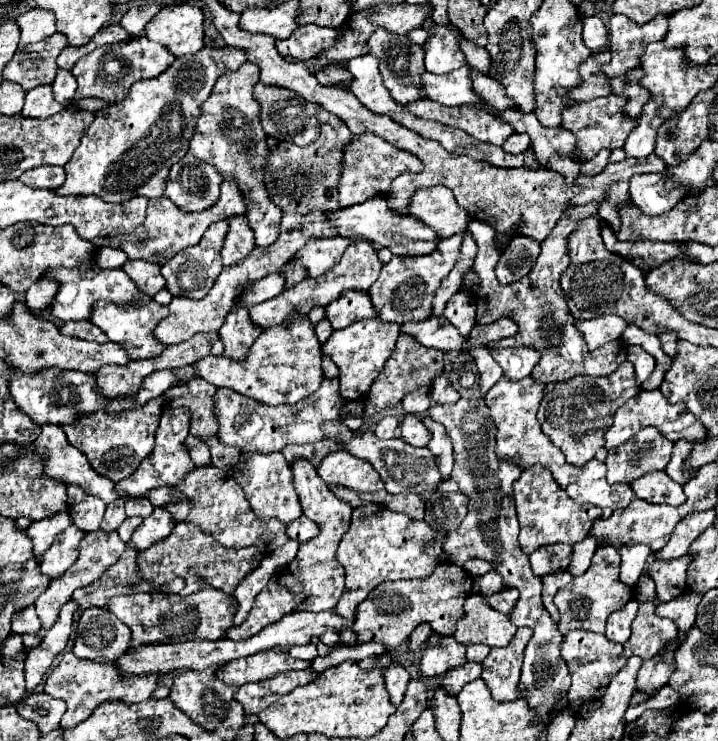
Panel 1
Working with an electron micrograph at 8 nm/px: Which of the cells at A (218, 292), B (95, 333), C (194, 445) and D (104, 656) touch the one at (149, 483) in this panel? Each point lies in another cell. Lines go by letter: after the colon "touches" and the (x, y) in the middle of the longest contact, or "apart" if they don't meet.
A: apart
B: apart
C: touches (189, 452)
D: apart

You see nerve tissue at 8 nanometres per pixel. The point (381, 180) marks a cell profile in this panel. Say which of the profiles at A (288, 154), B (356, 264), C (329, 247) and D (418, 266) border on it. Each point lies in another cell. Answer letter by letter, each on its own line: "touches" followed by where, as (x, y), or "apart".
A: touches (340, 170)
B: apart
C: apart
D: apart

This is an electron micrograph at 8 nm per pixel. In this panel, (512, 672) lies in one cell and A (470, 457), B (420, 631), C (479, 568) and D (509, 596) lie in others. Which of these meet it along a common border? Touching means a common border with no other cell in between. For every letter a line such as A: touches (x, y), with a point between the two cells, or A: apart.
A: touches (523, 655)
B: apart
C: apart
D: apart

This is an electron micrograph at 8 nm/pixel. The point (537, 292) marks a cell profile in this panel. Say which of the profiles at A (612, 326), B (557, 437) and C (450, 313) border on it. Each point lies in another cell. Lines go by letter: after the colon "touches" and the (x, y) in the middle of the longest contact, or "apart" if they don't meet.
A: touches (585, 340)
B: touches (593, 375)
C: touches (476, 308)

